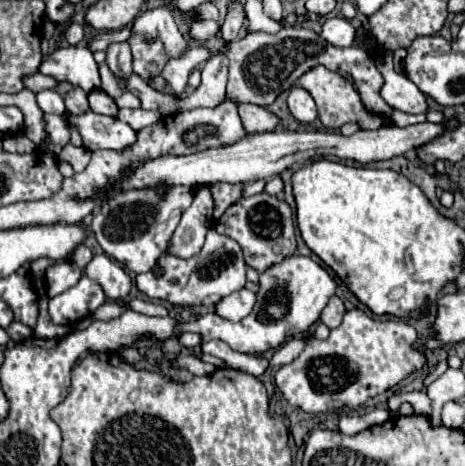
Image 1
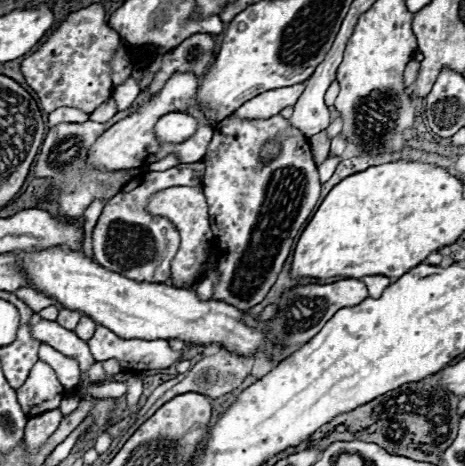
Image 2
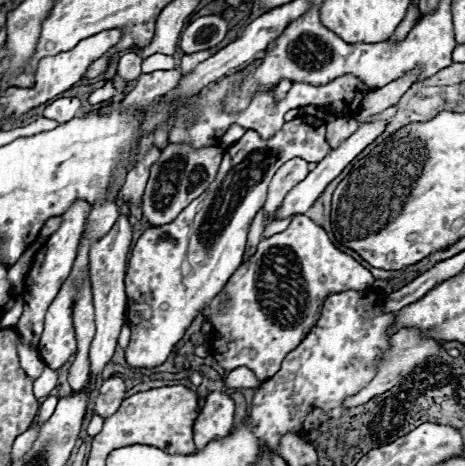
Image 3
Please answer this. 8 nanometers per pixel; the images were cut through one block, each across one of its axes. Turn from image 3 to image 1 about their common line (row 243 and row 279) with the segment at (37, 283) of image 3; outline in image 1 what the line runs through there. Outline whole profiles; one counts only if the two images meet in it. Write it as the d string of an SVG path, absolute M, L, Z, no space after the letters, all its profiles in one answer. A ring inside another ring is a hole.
M64 260L64 262L48 268L46 270L46 290L48 290L48 296L54 298L54 296L66 292L80 278L82 278L82 270L72 260Z

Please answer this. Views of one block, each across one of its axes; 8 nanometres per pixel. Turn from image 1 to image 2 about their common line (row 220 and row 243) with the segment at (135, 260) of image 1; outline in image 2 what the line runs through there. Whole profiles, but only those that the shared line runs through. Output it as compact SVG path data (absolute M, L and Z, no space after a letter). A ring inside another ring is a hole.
M178 164L166 172L148 172L128 182L114 198L108 200L98 224L92 232L94 258L104 268L124 274L138 282L166 282L170 278L170 260L176 256L180 246L180 234L166 218L150 216L144 208L154 192L170 186L198 186L204 178L204 164Z

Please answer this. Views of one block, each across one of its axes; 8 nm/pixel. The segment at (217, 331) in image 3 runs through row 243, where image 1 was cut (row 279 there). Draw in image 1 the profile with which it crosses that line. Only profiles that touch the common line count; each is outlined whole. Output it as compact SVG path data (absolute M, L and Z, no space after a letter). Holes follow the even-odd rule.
M294 254L292 258L284 258L284 262L272 266L272 270L260 274L260 290L252 314L248 314L240 322L230 322L222 316L206 314L196 322L180 324L176 336L184 332L198 332L202 334L204 342L222 340L236 352L264 354L270 348L280 348L286 340L294 336L306 334L308 328L316 320L320 320L320 314L334 292L336 282L320 264L316 264L312 258Z

